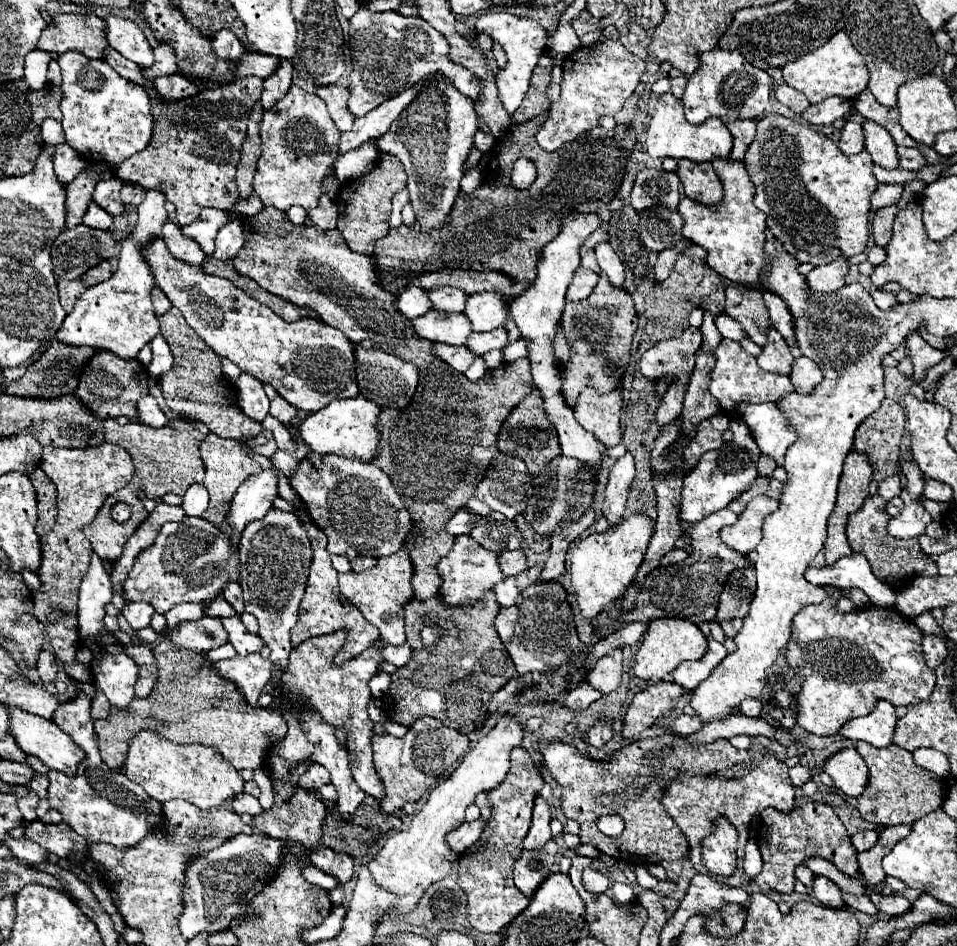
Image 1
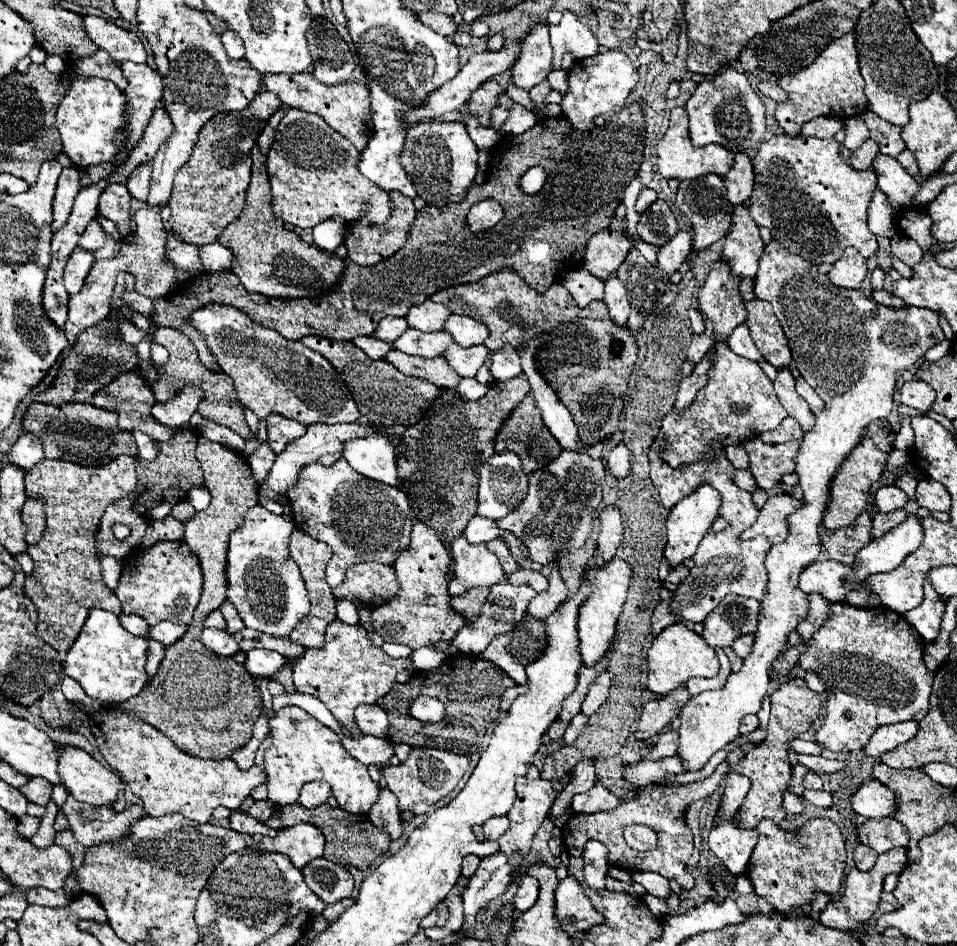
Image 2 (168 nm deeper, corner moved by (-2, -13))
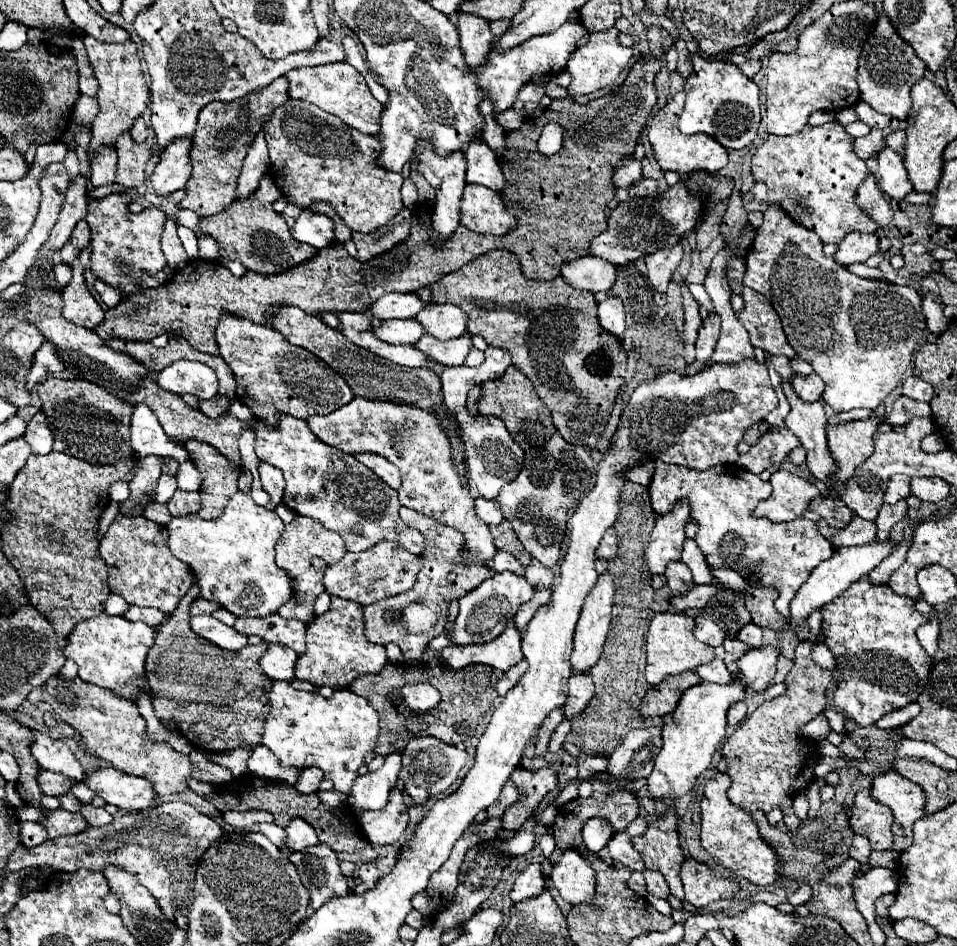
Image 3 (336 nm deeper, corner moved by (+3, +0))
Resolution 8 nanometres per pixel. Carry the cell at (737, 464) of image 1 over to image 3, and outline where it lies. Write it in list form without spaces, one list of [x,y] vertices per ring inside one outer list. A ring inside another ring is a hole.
[[[678,502],[672,512],[658,516],[656,526],[650,536],[650,544],[644,552],[644,566],[650,576],[664,574],[666,564],[680,560],[682,544],[686,540],[684,526],[690,520],[690,506],[688,502]]]

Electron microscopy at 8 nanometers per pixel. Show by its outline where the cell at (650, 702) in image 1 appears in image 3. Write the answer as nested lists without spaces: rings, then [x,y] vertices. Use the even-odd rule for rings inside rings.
[[[684,672],[684,674],[664,678],[658,686],[652,686],[646,692],[642,706],[640,706],[642,716],[666,716],[666,714],[670,714],[678,706],[682,694],[700,682],[702,682],[702,678],[696,672]]]

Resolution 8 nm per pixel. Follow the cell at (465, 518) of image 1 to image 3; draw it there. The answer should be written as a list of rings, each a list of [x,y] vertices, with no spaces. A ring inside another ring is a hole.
[[[476,498],[476,514],[486,522],[486,524],[500,524],[504,520],[502,510],[496,500],[486,500],[486,498]]]

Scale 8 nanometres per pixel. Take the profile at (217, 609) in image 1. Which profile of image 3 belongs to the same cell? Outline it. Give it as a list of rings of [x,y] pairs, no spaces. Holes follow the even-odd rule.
[[[196,598],[190,606],[190,614],[192,616],[200,616],[200,614],[212,614],[214,610],[218,610],[218,604],[216,602],[210,602],[210,600],[204,600],[204,598]]]

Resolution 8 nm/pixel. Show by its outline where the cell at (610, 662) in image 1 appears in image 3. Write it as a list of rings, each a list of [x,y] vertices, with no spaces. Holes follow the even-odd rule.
[[[572,674],[570,682],[568,682],[568,700],[564,706],[564,718],[572,720],[574,716],[578,716],[586,704],[590,702],[590,698],[594,696],[594,682],[590,674]]]

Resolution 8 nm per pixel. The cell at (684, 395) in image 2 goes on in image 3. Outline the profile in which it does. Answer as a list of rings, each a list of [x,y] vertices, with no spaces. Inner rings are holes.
[[[712,312],[712,314],[708,314],[708,318],[702,322],[702,326],[698,330],[696,362],[688,366],[688,374],[698,374],[700,370],[704,370],[706,360],[712,356],[712,352],[716,348],[718,334],[720,334],[720,316]]]

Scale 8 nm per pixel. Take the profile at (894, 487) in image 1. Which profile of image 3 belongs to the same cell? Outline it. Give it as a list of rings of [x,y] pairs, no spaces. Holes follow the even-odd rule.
[[[894,474],[888,482],[888,490],[884,494],[886,504],[896,504],[902,498],[908,498],[912,494],[910,490],[910,478],[904,474]]]

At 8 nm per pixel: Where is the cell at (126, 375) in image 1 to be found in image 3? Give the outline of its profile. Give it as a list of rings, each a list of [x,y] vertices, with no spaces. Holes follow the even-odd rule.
[[[144,378],[140,382],[140,388],[136,392],[132,392],[128,398],[126,398],[130,404],[140,404],[144,402],[154,414],[156,418],[160,420],[160,426],[164,428],[164,432],[170,436],[170,438],[176,438],[178,442],[186,442],[186,440],[198,440],[198,442],[206,442],[210,446],[214,446],[222,456],[226,456],[230,462],[236,462],[236,464],[242,464],[240,460],[240,450],[238,450],[238,438],[240,438],[240,432],[242,430],[252,430],[252,424],[250,422],[240,422],[236,420],[236,416],[232,416],[230,412],[220,416],[220,418],[208,418],[204,416],[200,410],[196,408],[190,408],[184,400],[180,400],[176,394],[168,394],[166,390],[160,390],[160,386],[156,386],[156,382],[152,378]]]

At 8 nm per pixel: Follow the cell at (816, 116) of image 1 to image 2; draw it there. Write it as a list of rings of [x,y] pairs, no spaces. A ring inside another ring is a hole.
[[[817,117],[813,121],[809,121],[807,125],[801,127],[803,135],[811,135],[811,137],[833,137],[837,131],[843,129],[843,121],[837,117]]]

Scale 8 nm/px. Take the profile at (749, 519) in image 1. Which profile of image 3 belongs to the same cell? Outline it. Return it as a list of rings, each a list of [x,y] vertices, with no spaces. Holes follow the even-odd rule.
[[[776,470],[770,478],[772,482],[772,496],[758,504],[754,516],[768,518],[772,522],[788,522],[802,516],[808,510],[812,498],[820,492],[818,488],[790,470]]]

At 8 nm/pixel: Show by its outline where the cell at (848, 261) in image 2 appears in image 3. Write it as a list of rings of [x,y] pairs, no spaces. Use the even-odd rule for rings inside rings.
[[[850,232],[838,252],[834,254],[834,260],[840,266],[848,266],[854,262],[866,262],[870,256],[874,256],[878,252],[878,236],[876,234],[868,234],[868,232]]]

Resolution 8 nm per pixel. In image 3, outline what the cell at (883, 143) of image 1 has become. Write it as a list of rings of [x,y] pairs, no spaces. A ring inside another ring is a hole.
[[[884,148],[878,154],[878,172],[876,176],[876,184],[894,200],[902,200],[908,192],[912,192],[912,182],[906,174],[902,156],[896,154],[894,150]]]

